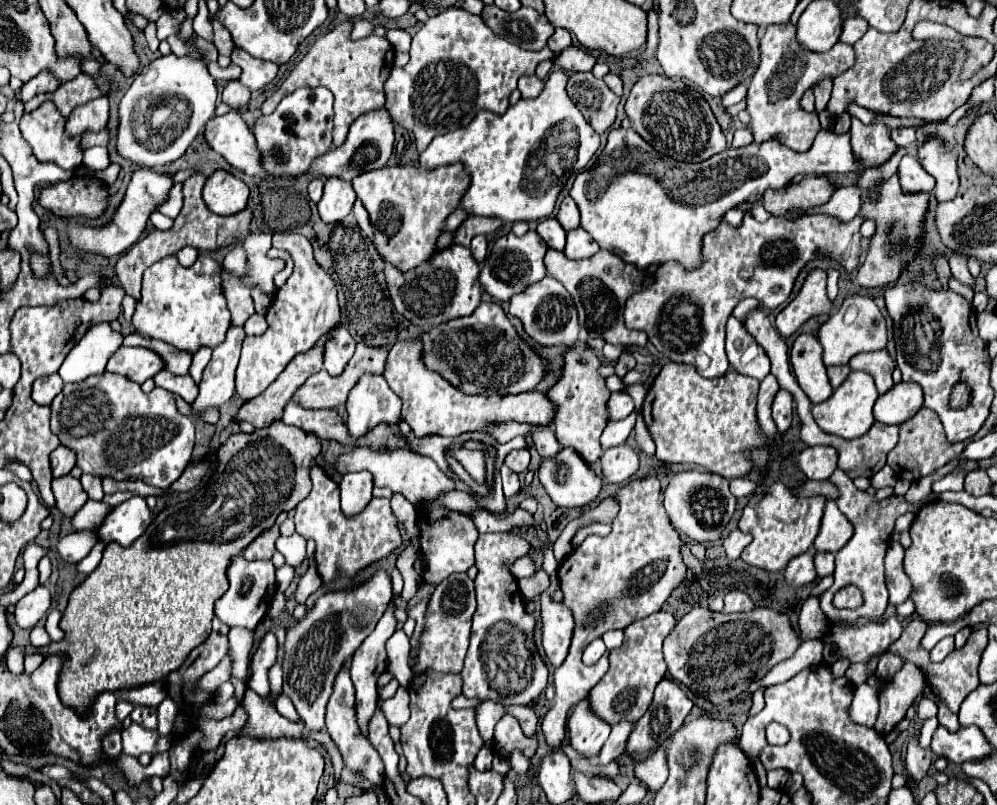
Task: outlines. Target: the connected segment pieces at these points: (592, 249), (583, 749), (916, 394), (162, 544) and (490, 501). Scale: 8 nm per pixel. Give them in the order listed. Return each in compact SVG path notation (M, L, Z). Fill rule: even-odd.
M576 228L572 232L568 232L568 242L566 242L566 250L564 254L570 260L582 260L582 258L590 258L600 250L600 246L592 240L592 236L584 230L584 228Z
M584 698L570 716L568 732L572 748L576 748L586 758L592 758L604 746L610 734L610 726L606 726L606 722L592 710L590 700Z
M900 382L886 394L878 396L874 404L874 416L884 424L902 424L924 406L922 388L916 382Z
M274 422L274 426L256 430L254 434L234 434L218 450L216 474L206 478L206 484L198 488L198 494L192 500L164 508L148 526L144 536L138 538L130 548L124 548L116 542L109 543L98 568L70 596L60 620L60 628L64 630L66 638L40 648L44 656L64 656L64 666L58 678L58 694L62 704L74 708L80 716L86 716L98 694L160 682L170 672L178 670L186 656L200 646L212 630L210 622L214 618L214 602L228 590L224 572L230 564L230 558L240 554L240 550L244 550L264 528L270 528L284 508L294 510L296 504L310 494L310 468L316 464L314 458L318 454L320 440L306 434L298 426L288 426L284 422ZM206 522L210 524L210 530L236 536L210 540L210 534L204 530Z
M496 468L496 490L492 490L492 494L488 498L480 498L472 492L472 496L488 510L488 512L504 512L506 510L506 502L504 502L504 494L502 494L502 486L500 486L500 472Z

